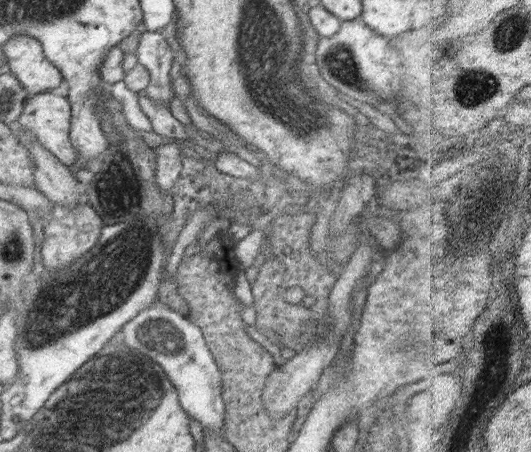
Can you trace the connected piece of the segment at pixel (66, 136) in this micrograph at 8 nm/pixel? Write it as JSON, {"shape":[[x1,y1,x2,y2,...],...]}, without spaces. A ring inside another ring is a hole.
{"shape":[[45,91,36,95,31,94,30,101,26,103,17,121,22,130,28,130,38,144,44,146,63,166,70,169,78,158,77,151,75,151,70,140,71,117,72,108,69,99,65,96,53,94,52,91]]}

